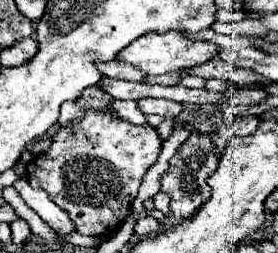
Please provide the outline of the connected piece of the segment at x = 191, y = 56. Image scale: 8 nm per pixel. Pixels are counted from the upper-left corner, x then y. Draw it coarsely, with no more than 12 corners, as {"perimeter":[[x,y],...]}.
{"perimeter":[[181,29],[145,33],[117,55],[149,75],[217,57]]}

